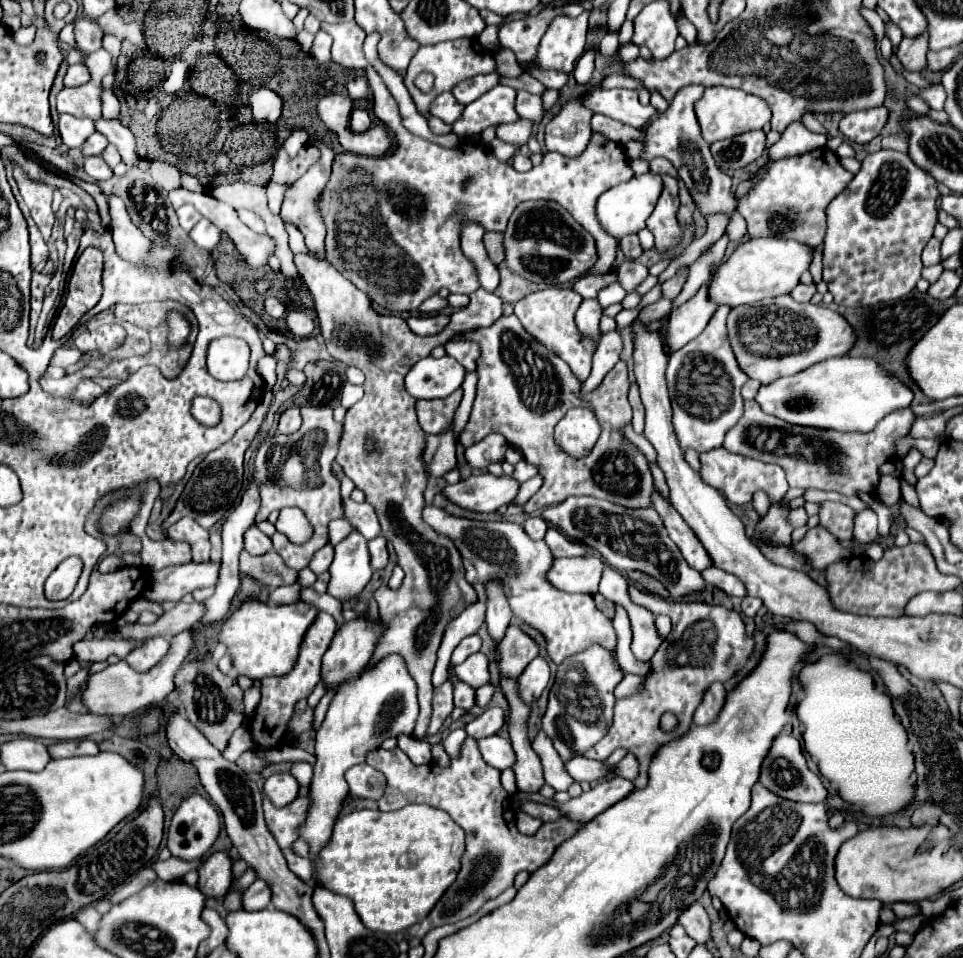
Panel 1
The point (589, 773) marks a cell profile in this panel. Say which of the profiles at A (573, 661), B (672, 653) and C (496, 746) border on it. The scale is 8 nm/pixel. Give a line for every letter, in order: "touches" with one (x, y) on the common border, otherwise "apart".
A: touches (572, 755)
B: touches (592, 759)
C: apart

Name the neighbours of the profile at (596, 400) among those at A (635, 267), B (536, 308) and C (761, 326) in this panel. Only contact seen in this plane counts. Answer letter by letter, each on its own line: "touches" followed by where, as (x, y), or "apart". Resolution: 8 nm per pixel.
A: apart
B: touches (552, 351)
C: apart

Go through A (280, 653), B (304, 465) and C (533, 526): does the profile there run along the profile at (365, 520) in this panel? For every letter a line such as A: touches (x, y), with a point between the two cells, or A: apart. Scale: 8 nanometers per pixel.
A: apart
B: touches (343, 510)
C: apart

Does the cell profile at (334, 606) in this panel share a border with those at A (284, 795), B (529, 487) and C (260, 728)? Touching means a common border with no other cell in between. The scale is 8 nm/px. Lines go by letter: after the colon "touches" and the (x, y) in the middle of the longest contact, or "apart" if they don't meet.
A: apart
B: apart
C: touches (331, 615)

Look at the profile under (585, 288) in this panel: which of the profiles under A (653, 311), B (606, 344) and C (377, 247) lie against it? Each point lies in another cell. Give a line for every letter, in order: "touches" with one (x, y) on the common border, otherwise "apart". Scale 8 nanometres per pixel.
A: apart
B: apart
C: touches (601, 274)

